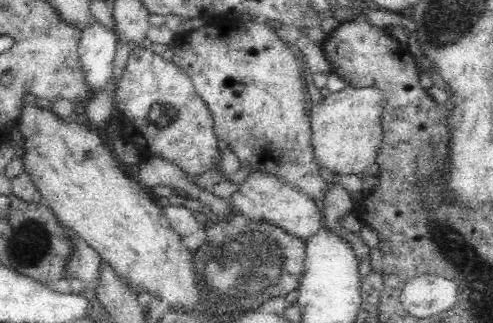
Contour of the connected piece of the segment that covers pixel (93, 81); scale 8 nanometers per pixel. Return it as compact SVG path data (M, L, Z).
M96 18L82 29L77 50L90 97L106 89L106 83L113 77L116 44L115 32Z

